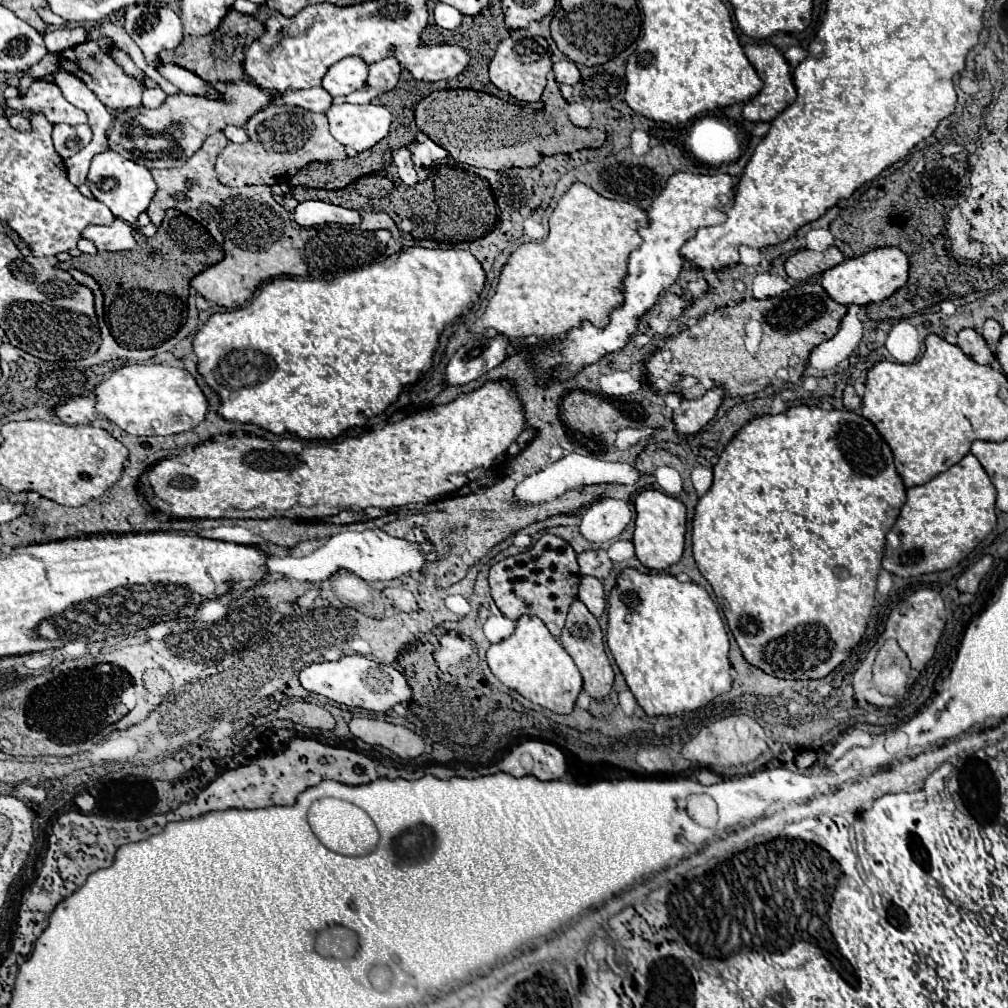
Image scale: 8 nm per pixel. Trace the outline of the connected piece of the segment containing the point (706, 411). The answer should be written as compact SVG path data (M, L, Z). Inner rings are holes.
M720 387L708 391L706 395L702 395L700 399L684 399L680 403L680 407L672 413L672 419L674 419L674 429L680 437L686 437L686 435L692 435L692 433L698 433L714 415L716 415L716 409L720 407L722 403L722 391Z

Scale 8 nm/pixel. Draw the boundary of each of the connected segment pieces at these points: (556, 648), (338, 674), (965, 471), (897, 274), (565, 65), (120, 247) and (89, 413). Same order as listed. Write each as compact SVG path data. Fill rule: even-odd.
M530 615L520 617L516 621L514 633L508 639L490 645L486 657L488 657L490 671L508 689L514 689L522 697L554 713L560 713L560 715L572 713L574 701L582 691L580 671L574 665L572 657L550 635L550 631L544 627L544 623L538 617L530 617Z
M348 655L338 661L324 661L324 663L308 665L306 669L300 671L298 679L300 679L300 685L310 693L318 693L346 707L360 707L374 713L386 713L396 703L408 701L412 695L402 673L398 673L390 665L376 663L364 655Z
M972 453L932 481L910 487L900 517L886 535L882 569L898 577L916 577L958 565L996 527L994 503L996 489Z
M880 247L862 257L842 261L840 265L822 273L820 283L830 299L840 305L870 305L888 299L896 289L908 281L908 257L896 247Z
M564 59L564 61L554 63L554 77L556 77L558 83L574 85L574 83L580 81L580 71L578 71L578 67L572 61Z
M114 219L112 225L90 225L84 229L86 239L94 241L98 251L124 251L134 249L134 227L122 219Z
M95 395L89 397L74 397L66 403L52 407L52 413L66 425L84 425L94 421L96 417Z

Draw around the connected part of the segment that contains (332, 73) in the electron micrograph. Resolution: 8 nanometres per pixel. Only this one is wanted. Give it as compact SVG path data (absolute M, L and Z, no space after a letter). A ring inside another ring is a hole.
M344 57L342 61L334 63L322 79L322 87L332 95L350 95L356 89L362 89L368 77L368 65L360 63L356 57Z

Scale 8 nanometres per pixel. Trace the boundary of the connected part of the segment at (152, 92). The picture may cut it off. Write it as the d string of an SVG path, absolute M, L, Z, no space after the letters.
M148 89L144 91L144 107L146 109L158 109L166 101L166 93L160 89Z

